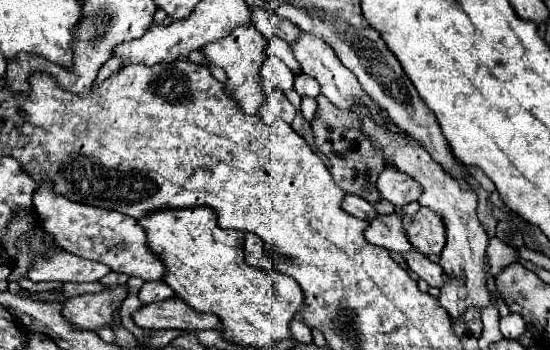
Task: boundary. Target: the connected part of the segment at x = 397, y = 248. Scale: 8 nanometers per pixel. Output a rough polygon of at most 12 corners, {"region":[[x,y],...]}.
{"region":[[417,202],[379,216],[365,232],[375,246],[409,252],[401,218],[419,210]]}

